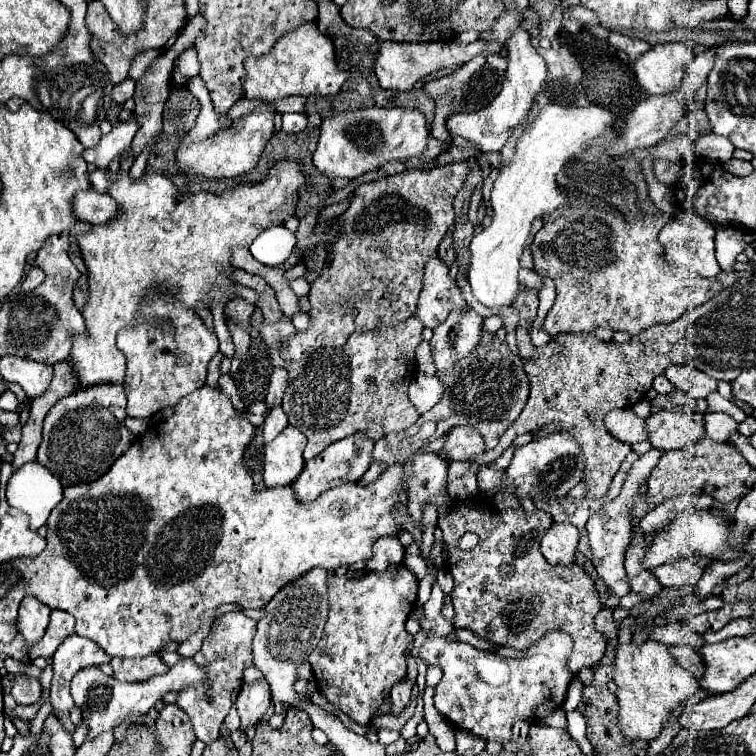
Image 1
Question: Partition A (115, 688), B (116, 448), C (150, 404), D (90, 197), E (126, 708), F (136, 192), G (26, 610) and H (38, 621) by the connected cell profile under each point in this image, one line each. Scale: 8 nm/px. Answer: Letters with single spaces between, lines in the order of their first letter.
A E
B
C
D
F
G H

